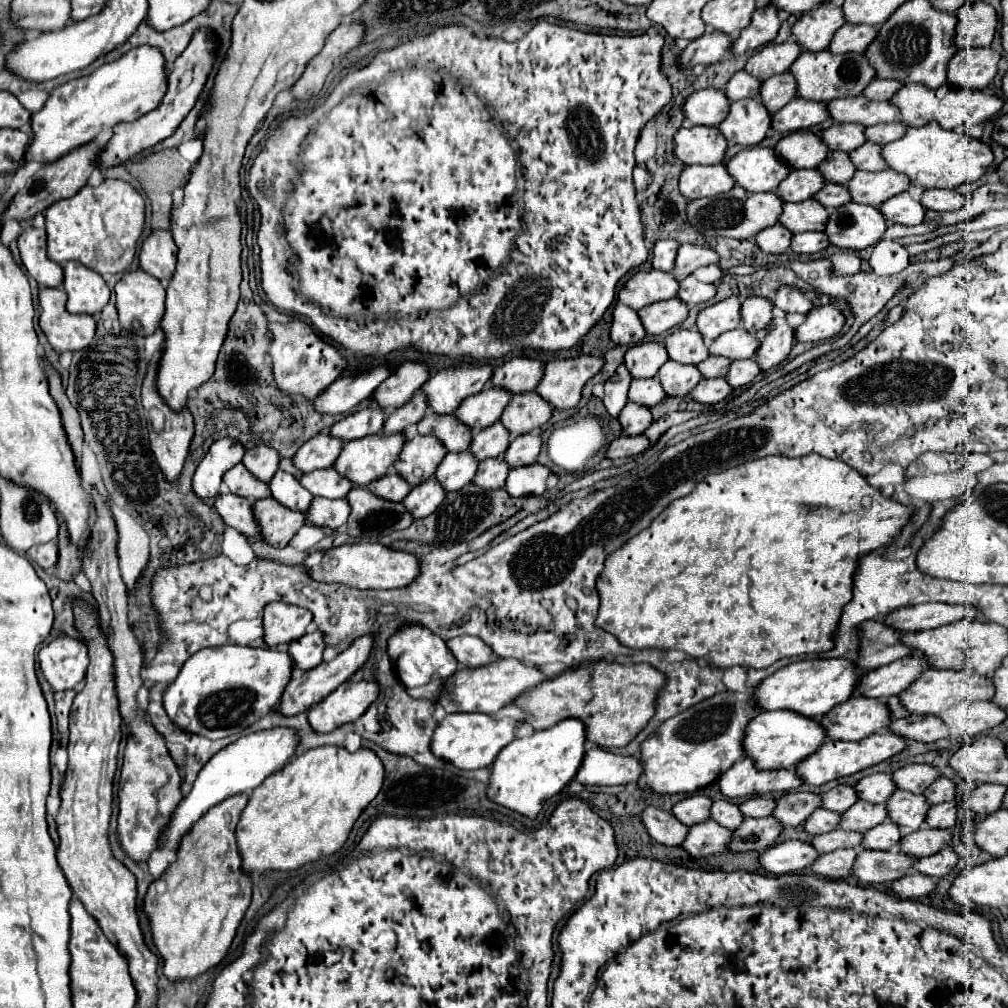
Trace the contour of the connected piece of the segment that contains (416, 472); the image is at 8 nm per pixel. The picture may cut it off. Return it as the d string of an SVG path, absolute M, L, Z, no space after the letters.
M414 436L404 444L394 468L402 478L416 486L434 478L434 472L446 454L446 448L442 448L434 436Z

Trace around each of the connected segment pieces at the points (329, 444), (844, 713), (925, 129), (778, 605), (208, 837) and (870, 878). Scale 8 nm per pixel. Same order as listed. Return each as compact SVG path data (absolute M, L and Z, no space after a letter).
M320 432L318 436L302 444L292 460L302 472L312 472L318 468L334 466L342 448L344 448L344 440L332 436L330 432Z
M854 696L834 706L820 724L828 740L862 740L878 730L888 728L888 708L874 698Z
M938 124L910 128L904 138L886 144L882 156L892 170L908 174L912 186L922 186L924 190L956 188L964 182L976 182L994 162L992 148L986 142L968 138L968 134L960 134L954 130L942 130L938 128Z
M818 454L802 456L802 458L786 458L786 456L768 456L760 460L752 460L734 468L728 468L720 474L710 474L702 482L696 484L690 496L674 500L664 512L654 518L650 528L642 530L638 536L630 538L616 552L612 552L606 562L602 576L596 580L596 590L600 594L600 614L596 618L596 626L614 634L624 646L634 650L682 650L690 658L706 658L714 668L730 668L730 666L748 666L748 668L768 668L776 660L796 658L804 654L820 654L832 648L832 632L838 626L840 612L844 604L852 598L852 574L856 568L856 560L872 552L876 548L888 546L892 538L902 530L902 526L910 520L912 510L894 500L888 500L880 494L880 490L870 488L858 472L848 468L842 460L822 458Z
M232 796L220 802L218 806L212 806L182 838L172 872L166 872L166 876L154 880L144 896L142 910L150 920L152 940L156 950L164 958L162 970L170 982L198 978L212 966L220 964L248 910L248 904L252 898L252 878L250 874L242 872L242 864L240 864L242 858L236 846L236 824L242 816L242 810L246 808L246 802L248 802L248 796Z
M866 850L858 852L858 864L854 876L864 884L890 884L908 874L908 870L918 862L918 858L902 852Z

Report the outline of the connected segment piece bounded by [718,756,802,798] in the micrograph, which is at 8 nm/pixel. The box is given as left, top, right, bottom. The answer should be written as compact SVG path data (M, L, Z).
M744 756L720 776L718 784L720 792L726 798L750 798L750 796L766 796L766 794L796 790L802 784L802 780L794 770L758 772L752 760Z

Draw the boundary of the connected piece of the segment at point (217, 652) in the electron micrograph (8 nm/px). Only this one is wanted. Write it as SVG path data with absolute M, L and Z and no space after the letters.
M224 644L222 648L204 648L186 660L178 678L164 690L164 710L170 720L176 722L184 732L218 740L246 726L252 722L252 718L264 718L280 700L282 688L286 688L286 680L290 680L290 672L292 660L284 650L278 652L272 648L250 648L236 644Z

